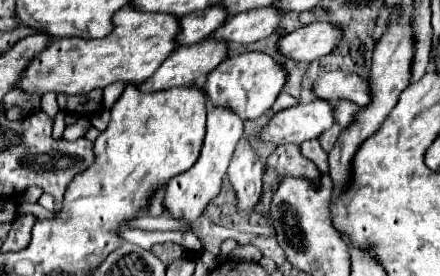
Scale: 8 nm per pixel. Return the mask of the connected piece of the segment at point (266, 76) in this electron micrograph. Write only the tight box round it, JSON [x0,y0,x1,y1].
[204,53,286,128]

